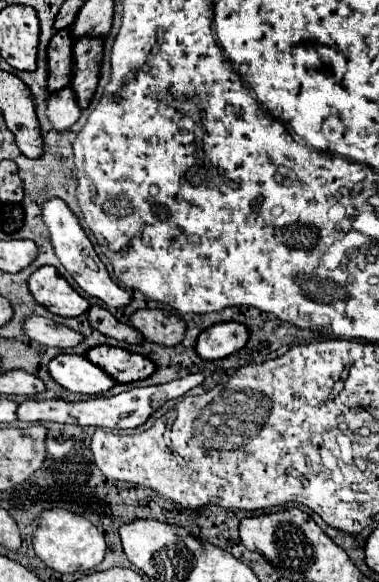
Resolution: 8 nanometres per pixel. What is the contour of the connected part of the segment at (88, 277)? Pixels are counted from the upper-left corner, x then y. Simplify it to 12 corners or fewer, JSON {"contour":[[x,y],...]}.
{"contour":[[61,199],[43,223],[61,265],[85,293],[123,307],[129,293],[109,277],[77,217]]}

